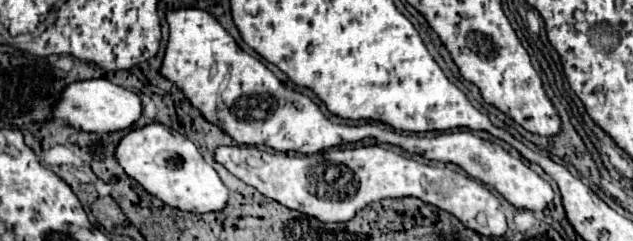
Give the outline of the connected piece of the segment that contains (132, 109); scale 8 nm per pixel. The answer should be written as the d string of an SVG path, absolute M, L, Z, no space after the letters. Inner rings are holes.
M106 78L74 82L62 92L58 108L54 108L54 118L64 120L66 124L86 130L86 132L116 132L130 128L142 116L140 96L128 88L112 84Z

